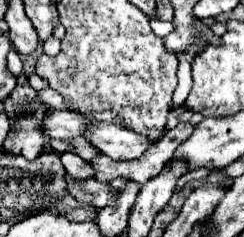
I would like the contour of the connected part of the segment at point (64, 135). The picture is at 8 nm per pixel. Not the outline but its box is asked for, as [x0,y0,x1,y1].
[42,108,94,140]

